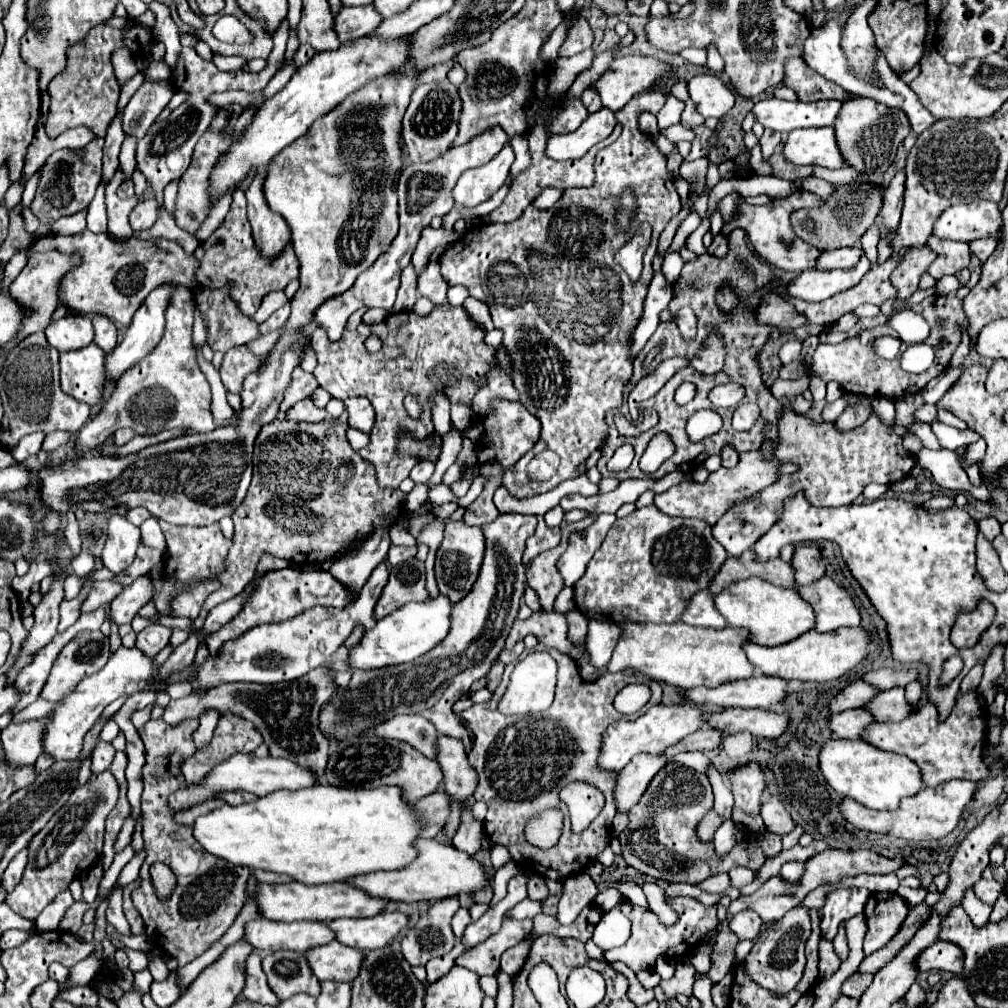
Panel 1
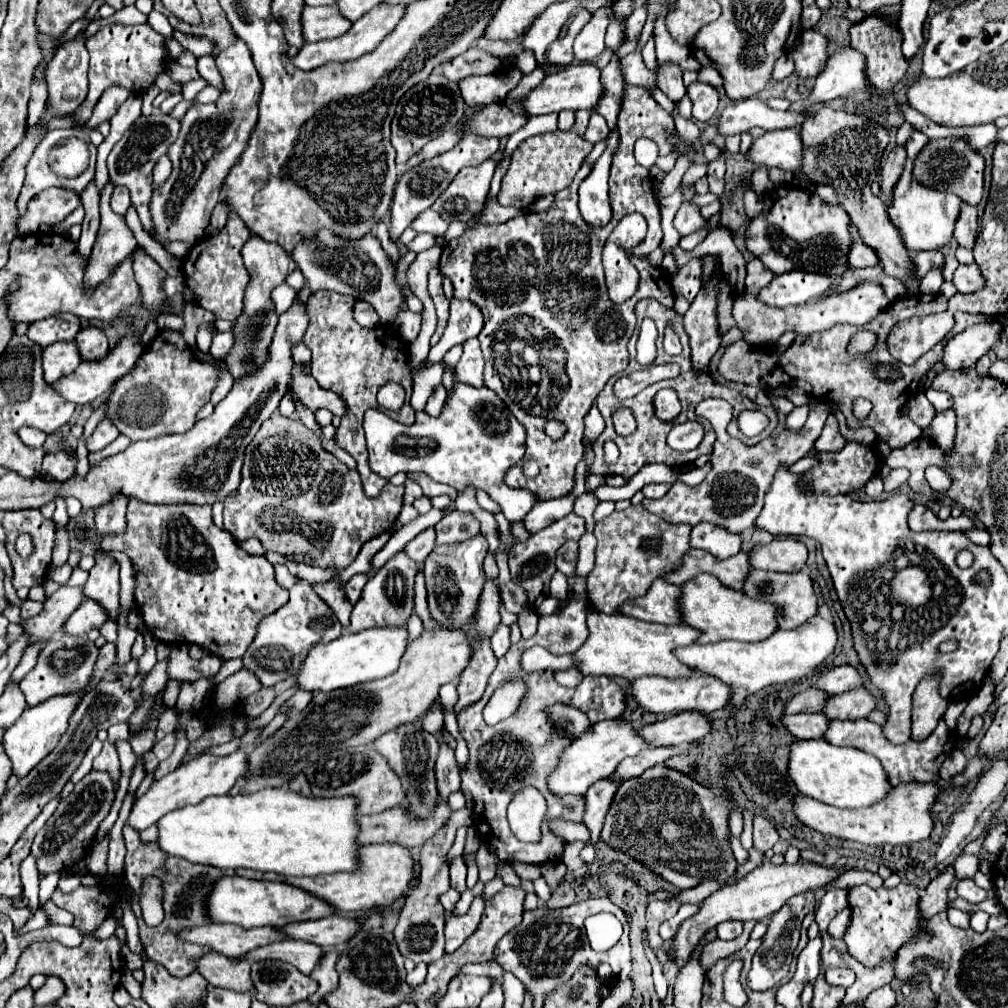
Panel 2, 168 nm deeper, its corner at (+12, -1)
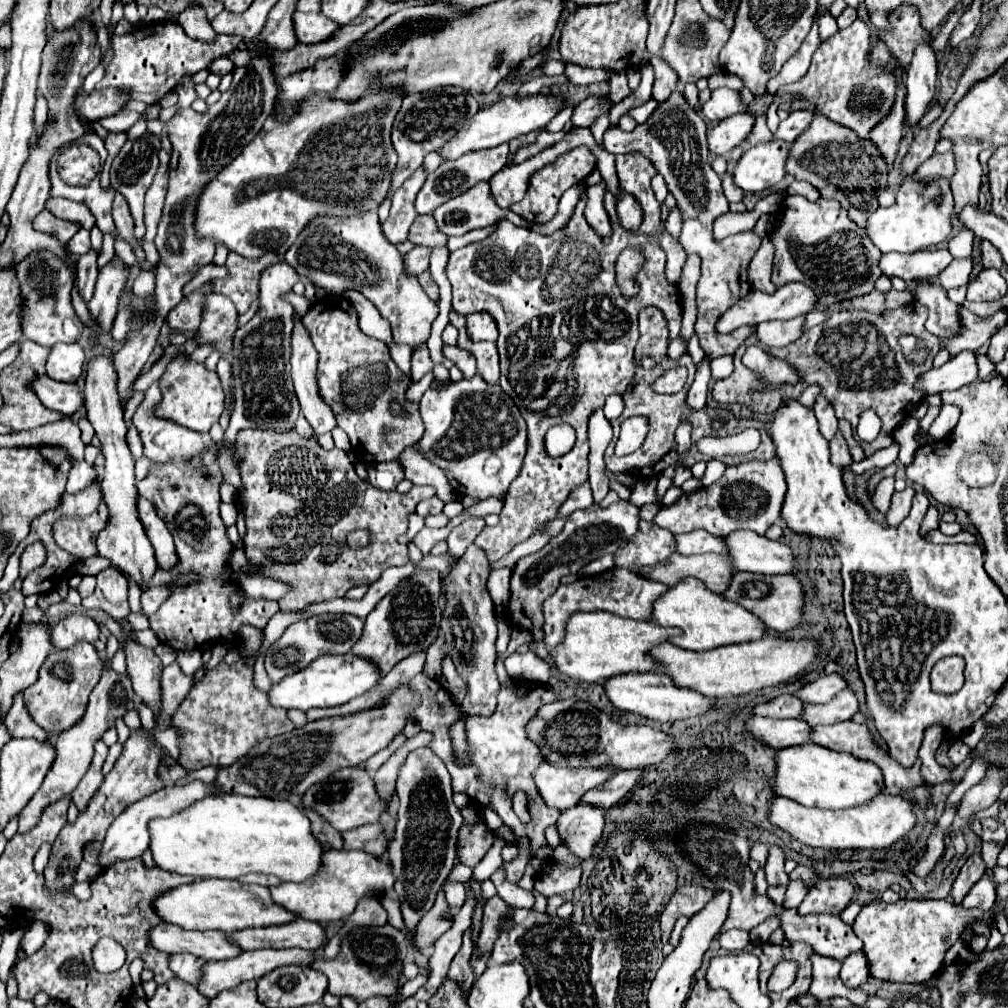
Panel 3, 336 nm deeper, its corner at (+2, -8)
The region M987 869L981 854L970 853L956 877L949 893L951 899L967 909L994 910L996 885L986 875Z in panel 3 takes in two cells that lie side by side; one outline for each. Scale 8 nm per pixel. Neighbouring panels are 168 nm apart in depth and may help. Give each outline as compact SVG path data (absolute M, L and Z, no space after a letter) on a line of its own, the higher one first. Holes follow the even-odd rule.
M970 853L969 857L966 859L966 862L962 865L962 869L959 871L959 874L956 877L955 882L952 887L952 891L949 893L951 899L961 905L962 900L966 897L966 894L970 892L972 886L978 880L982 879L986 875L987 869L985 862L981 858L981 854Z
M984 875L966 894L961 906L967 909L992 911L994 910L996 895L996 885L993 883L993 879L989 878L988 875Z

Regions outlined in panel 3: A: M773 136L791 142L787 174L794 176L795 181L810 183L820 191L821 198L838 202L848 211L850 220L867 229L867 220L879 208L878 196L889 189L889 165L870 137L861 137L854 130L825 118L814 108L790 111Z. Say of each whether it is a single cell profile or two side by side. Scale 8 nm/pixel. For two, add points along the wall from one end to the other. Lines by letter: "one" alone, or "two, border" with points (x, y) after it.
A: two, border (817, 113), (806, 128), (793, 143)

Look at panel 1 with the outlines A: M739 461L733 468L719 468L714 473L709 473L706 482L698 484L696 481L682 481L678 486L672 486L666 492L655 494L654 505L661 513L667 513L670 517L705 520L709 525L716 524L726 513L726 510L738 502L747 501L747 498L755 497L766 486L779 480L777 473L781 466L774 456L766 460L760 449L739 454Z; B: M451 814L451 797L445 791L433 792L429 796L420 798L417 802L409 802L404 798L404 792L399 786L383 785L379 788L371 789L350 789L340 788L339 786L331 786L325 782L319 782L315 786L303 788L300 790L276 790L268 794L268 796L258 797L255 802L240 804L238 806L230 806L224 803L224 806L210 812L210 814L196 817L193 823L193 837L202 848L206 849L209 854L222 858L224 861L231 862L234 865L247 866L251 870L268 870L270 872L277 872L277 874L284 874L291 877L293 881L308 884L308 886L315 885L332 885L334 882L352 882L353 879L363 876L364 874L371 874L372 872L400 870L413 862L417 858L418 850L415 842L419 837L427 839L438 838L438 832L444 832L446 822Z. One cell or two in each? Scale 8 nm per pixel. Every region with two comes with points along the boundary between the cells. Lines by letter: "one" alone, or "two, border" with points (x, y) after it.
A: one
B: two, border (414, 803), (413, 806), (424, 821), (420, 831), (421, 836)

